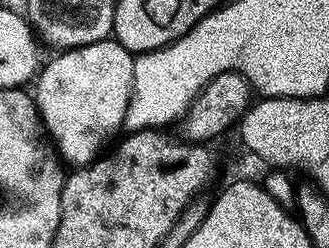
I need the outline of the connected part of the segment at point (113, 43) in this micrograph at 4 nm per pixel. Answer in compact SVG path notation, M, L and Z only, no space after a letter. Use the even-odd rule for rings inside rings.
M112 38L75 47L70 51L60 52L55 57L49 65L47 63L40 70L36 78L37 89L33 91L34 102L60 158L64 162L73 163L71 165L75 167L85 166L98 158L103 149L101 147L124 126L130 93L133 91L135 57L125 46Z

